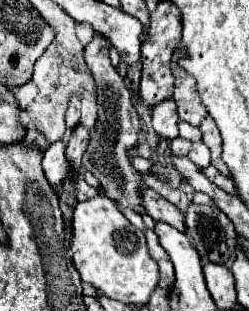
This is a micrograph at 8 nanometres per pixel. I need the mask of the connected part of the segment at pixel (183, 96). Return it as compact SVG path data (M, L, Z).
M175 50L171 66L173 66L173 76L175 76L175 102L177 102L177 110L179 110L179 118L189 122L191 126L199 126L199 122L205 118L207 110L195 90L195 80L183 70L179 68L177 60L187 56L183 50Z

